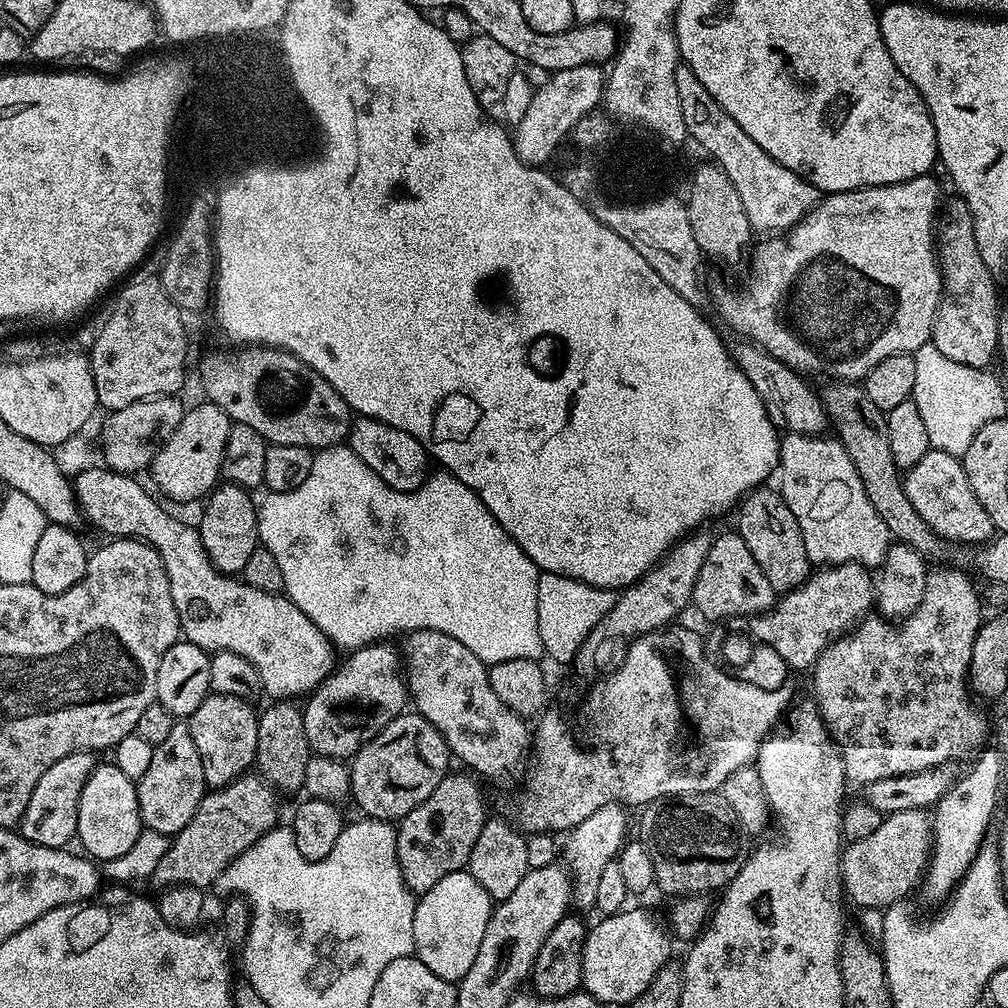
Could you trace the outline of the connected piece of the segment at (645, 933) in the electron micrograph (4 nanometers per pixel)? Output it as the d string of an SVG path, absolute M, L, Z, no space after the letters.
M631 908L598 919L600 921L593 928L591 925L584 937L580 983L583 991L605 1006L632 1005L671 957L668 955L673 941L669 933L660 929L659 922L650 913Z

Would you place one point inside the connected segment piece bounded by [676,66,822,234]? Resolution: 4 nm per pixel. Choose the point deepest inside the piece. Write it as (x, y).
(775, 199)

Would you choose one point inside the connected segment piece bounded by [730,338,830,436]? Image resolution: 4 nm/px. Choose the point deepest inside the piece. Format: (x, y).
(789, 401)

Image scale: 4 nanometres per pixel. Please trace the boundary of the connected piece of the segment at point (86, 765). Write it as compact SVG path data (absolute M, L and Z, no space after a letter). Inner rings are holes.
M91 752L66 754L66 758L54 762L54 766L50 766L50 770L46 770L46 774L38 778L38 786L34 786L34 794L30 794L26 814L22 814L18 825L20 835L38 846L68 848L76 840L78 802L82 798L82 786L86 786L97 763L97 757Z

